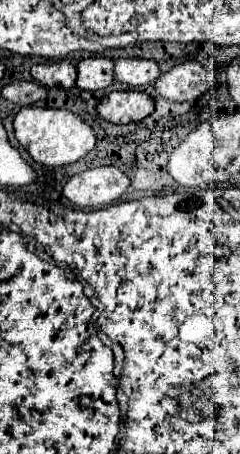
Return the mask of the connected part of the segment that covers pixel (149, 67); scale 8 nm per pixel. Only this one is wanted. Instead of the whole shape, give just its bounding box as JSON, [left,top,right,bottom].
[115,58,159,88]

